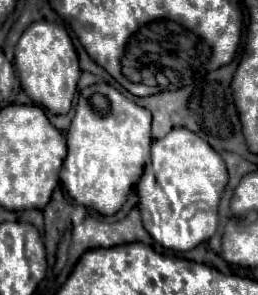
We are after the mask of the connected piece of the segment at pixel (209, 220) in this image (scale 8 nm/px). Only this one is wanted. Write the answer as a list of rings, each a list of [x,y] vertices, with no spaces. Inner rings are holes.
[[[179,127],[179,129],[171,129],[163,138],[152,137],[149,157],[145,159],[143,173],[129,194],[133,191],[138,193],[143,225],[159,245],[173,249],[173,251],[191,251],[193,247],[203,243],[203,239],[211,239],[215,235],[217,205],[221,201],[221,193],[225,185],[227,185],[227,169],[225,169],[221,155],[195,133]]]

